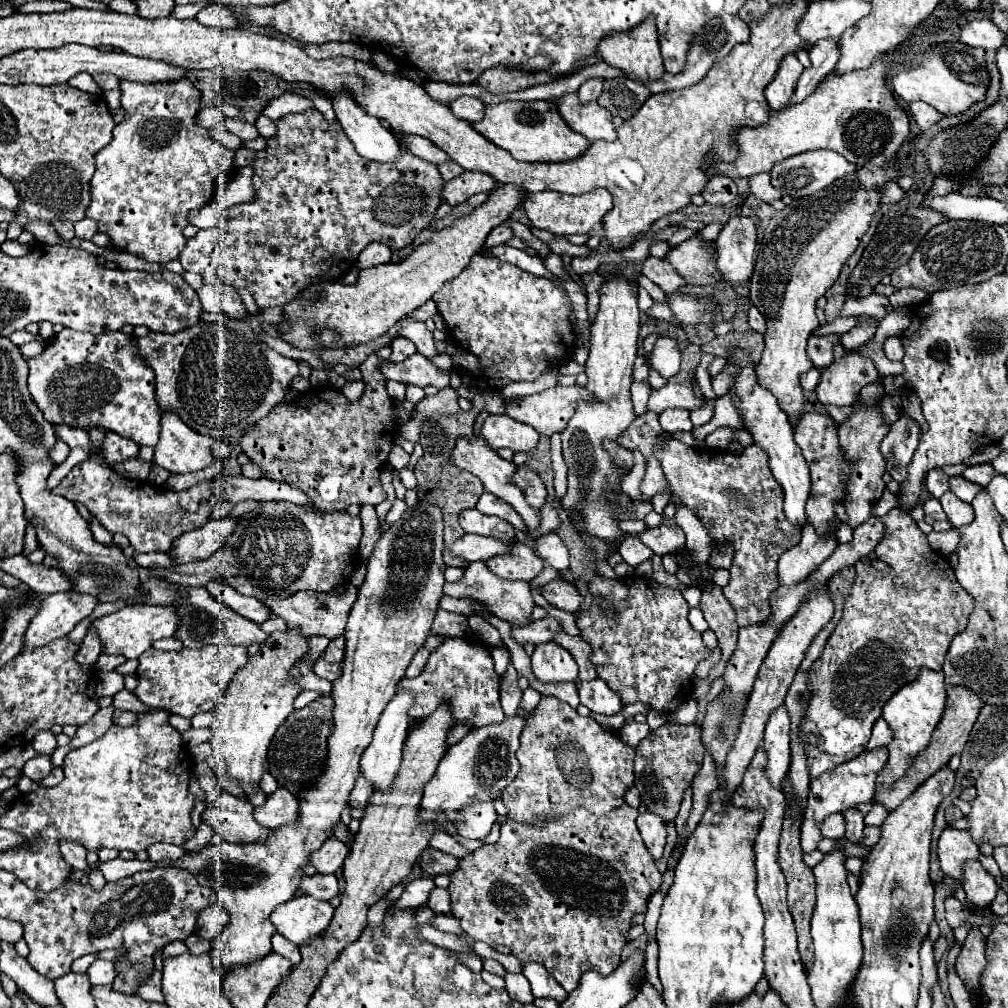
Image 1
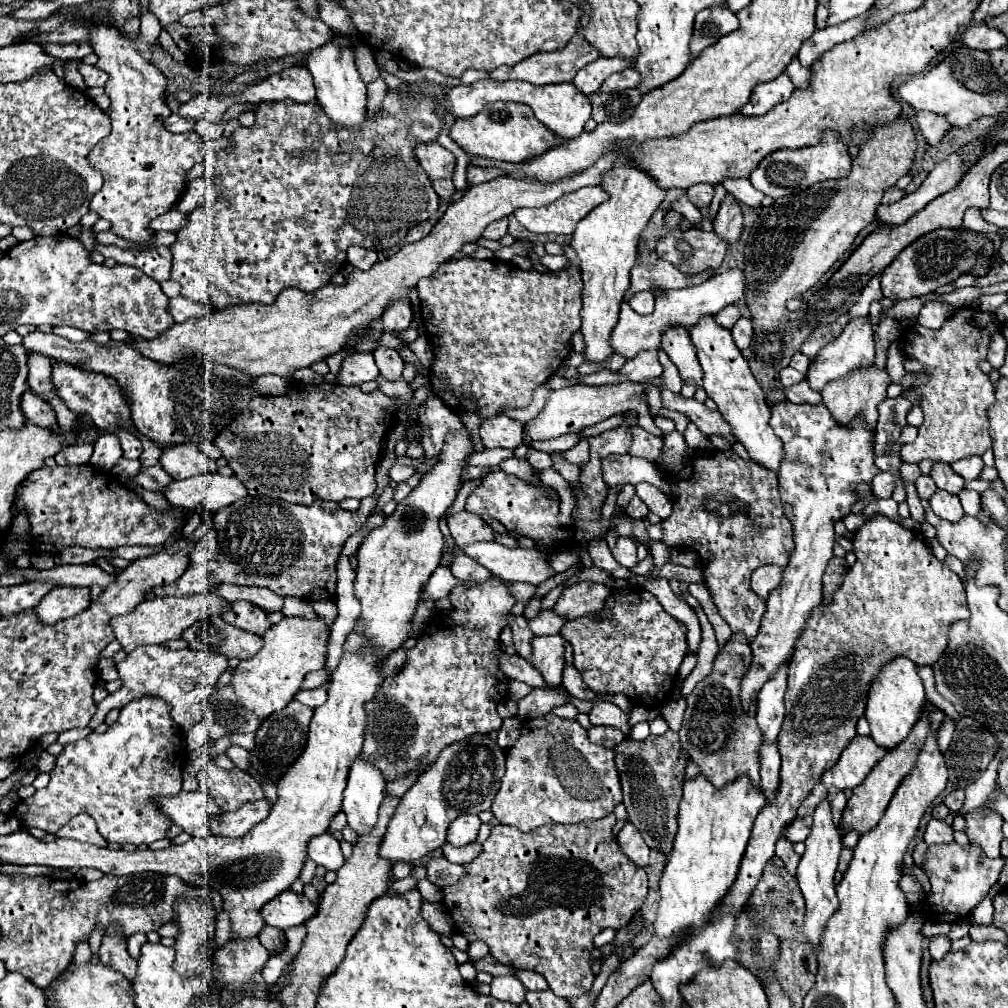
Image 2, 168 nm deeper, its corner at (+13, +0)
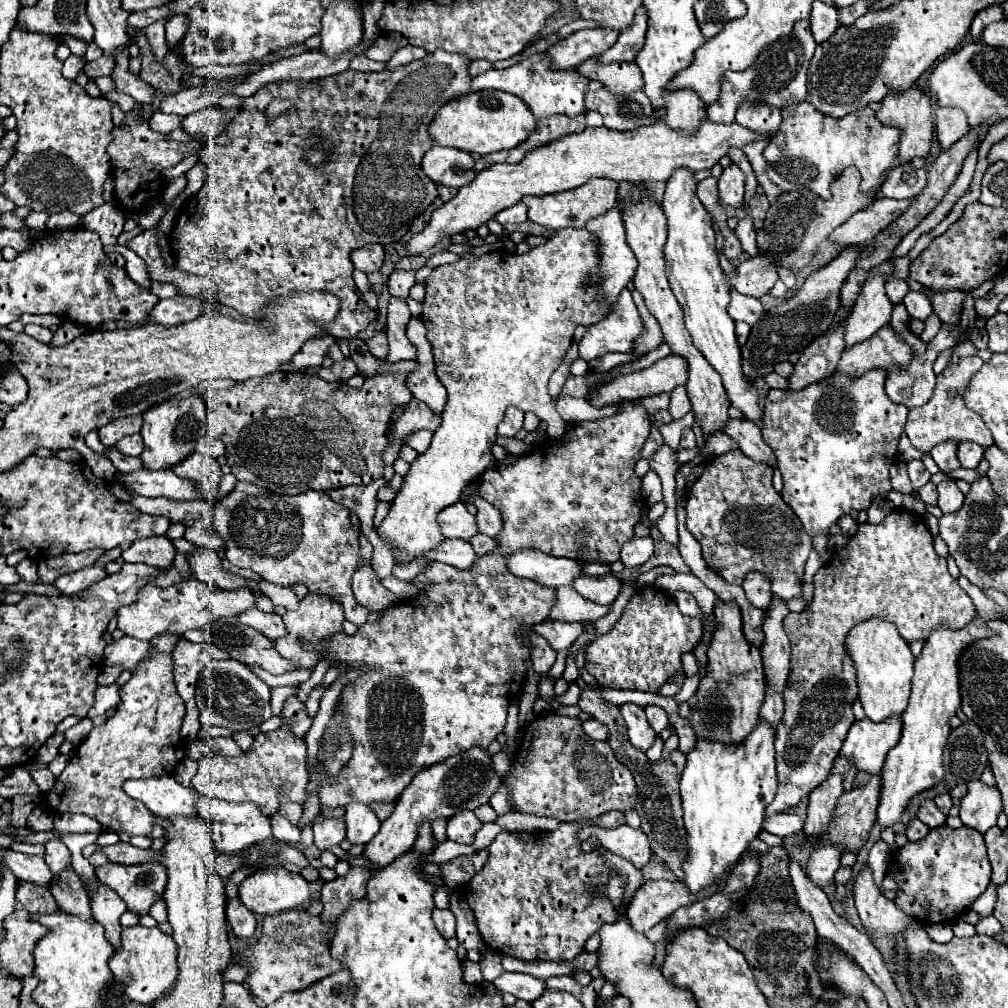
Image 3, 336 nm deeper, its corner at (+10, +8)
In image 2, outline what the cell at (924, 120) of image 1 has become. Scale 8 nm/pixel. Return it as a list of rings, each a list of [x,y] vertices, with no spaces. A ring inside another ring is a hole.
[[[918,112],[916,122],[920,126],[920,132],[928,140],[928,144],[932,144],[932,146],[940,144],[942,138],[946,136],[946,132],[952,128],[944,116],[938,116],[932,112]]]

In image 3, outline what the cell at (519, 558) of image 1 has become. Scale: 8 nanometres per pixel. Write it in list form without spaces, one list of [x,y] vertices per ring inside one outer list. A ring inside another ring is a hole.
[[[445,540],[443,546],[439,546],[439,550],[435,550],[435,554],[427,554],[427,558],[461,568],[461,570],[469,570],[473,566],[473,562],[477,560],[477,554],[475,554],[471,542]]]

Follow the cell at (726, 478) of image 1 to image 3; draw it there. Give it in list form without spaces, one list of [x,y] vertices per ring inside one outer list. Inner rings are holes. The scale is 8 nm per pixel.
[[[741,450],[707,460],[703,474],[687,494],[687,530],[701,544],[705,562],[721,578],[741,584],[747,572],[759,570],[771,580],[773,594],[791,600],[801,594],[801,576],[811,552],[811,538],[807,538],[795,512],[781,500],[771,478],[771,466],[747,458]]]

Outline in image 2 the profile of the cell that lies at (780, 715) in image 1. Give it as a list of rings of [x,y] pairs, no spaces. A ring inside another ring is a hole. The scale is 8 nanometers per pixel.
[[[788,662],[782,664],[772,680],[768,680],[758,692],[758,712],[756,720],[766,738],[766,742],[776,742],[784,720],[784,692],[786,692]]]

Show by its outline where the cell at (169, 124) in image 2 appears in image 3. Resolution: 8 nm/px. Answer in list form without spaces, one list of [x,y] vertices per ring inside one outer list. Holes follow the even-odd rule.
[[[157,110],[157,112],[151,116],[149,126],[151,126],[151,130],[155,130],[155,132],[171,134],[173,130],[181,128],[181,122],[183,122],[183,118],[179,118],[177,114],[165,114],[165,112],[159,112],[159,110]]]

